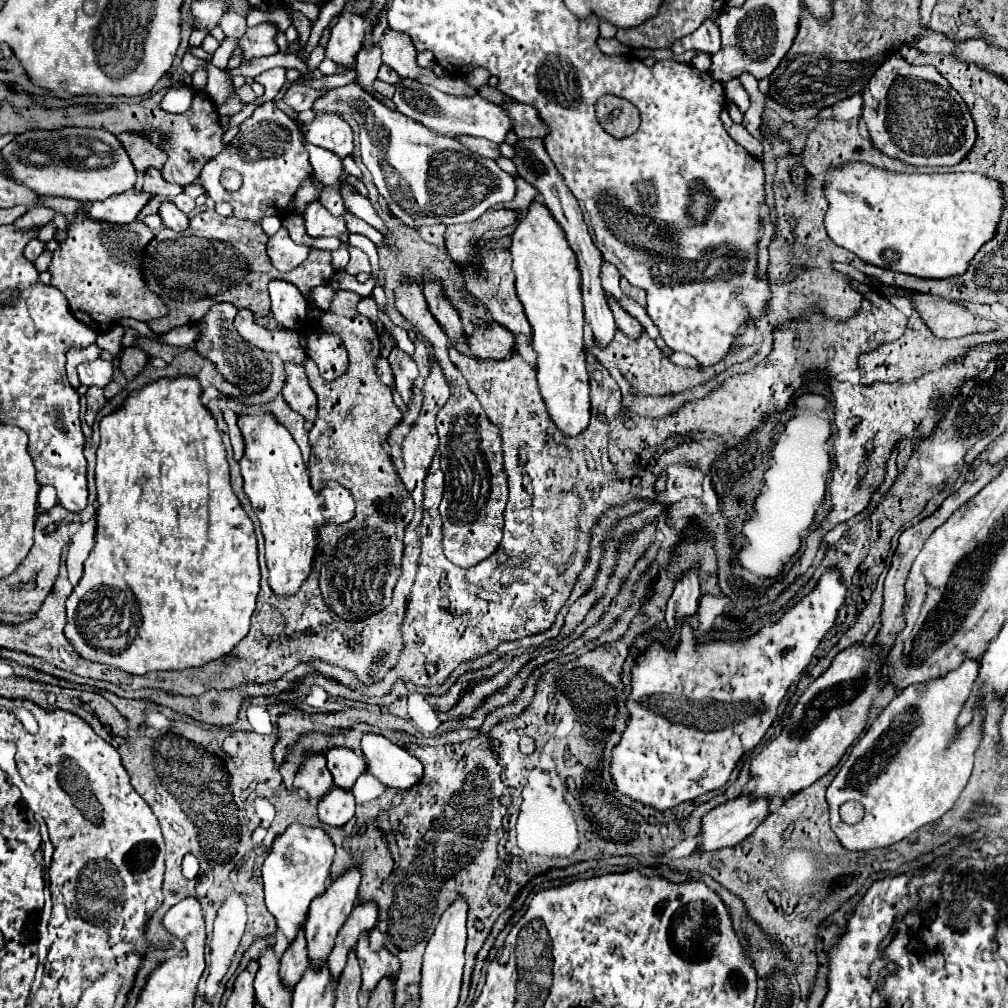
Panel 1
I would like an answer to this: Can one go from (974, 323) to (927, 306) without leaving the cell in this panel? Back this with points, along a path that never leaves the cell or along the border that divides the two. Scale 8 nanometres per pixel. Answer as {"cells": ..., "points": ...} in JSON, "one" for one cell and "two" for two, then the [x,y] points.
{"cells":"one","points":[[951,310]]}

